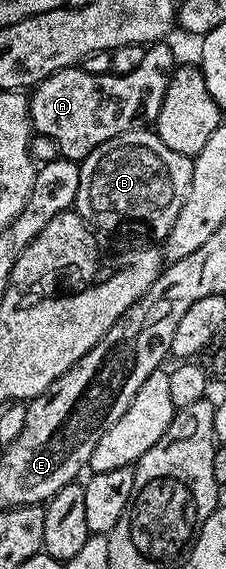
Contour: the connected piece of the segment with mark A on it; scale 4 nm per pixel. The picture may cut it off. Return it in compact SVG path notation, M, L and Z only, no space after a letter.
M170 41L150 43L145 60L128 74L90 75L82 68L53 72L30 91L31 128L36 135L44 134L55 142L60 155L80 163L105 140L121 136L136 128L150 127L161 112L169 80L177 65Z

